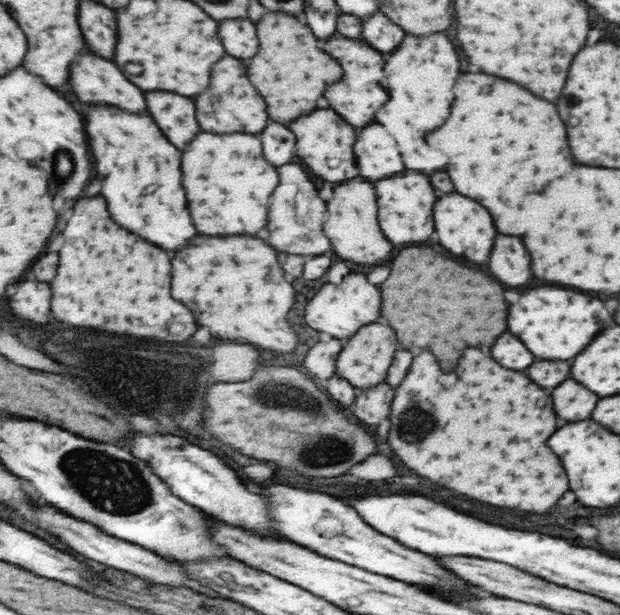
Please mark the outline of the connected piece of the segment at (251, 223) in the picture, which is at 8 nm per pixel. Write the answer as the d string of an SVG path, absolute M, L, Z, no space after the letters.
M201 132L183 154L183 174L199 232L209 236L257 236L267 224L269 196L279 178L275 168L263 160L261 142L255 136Z

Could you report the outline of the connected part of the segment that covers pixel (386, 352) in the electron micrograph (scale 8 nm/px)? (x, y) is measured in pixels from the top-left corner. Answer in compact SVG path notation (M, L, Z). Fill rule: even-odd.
M367 324L367 328L363 328L363 332L359 332L359 336L353 336L351 340L347 340L347 344L337 354L337 362L335 362L337 376L341 380L345 380L347 384L355 386L355 390L377 388L377 386L385 384L395 346L397 346L397 340L393 338L393 332L389 326Z

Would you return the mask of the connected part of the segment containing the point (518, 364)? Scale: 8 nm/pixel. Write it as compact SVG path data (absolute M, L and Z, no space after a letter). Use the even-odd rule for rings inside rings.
M509 332L499 336L499 340L495 340L491 348L491 356L495 356L495 360L503 364L503 368L511 368L511 370L525 370L533 362L533 356Z

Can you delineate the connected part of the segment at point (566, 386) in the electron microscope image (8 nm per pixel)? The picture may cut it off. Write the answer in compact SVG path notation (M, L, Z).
M573 380L561 382L557 388L553 388L551 396L555 396L555 412L559 412L559 418L567 422L589 418L597 402L597 396L593 392L585 390Z

